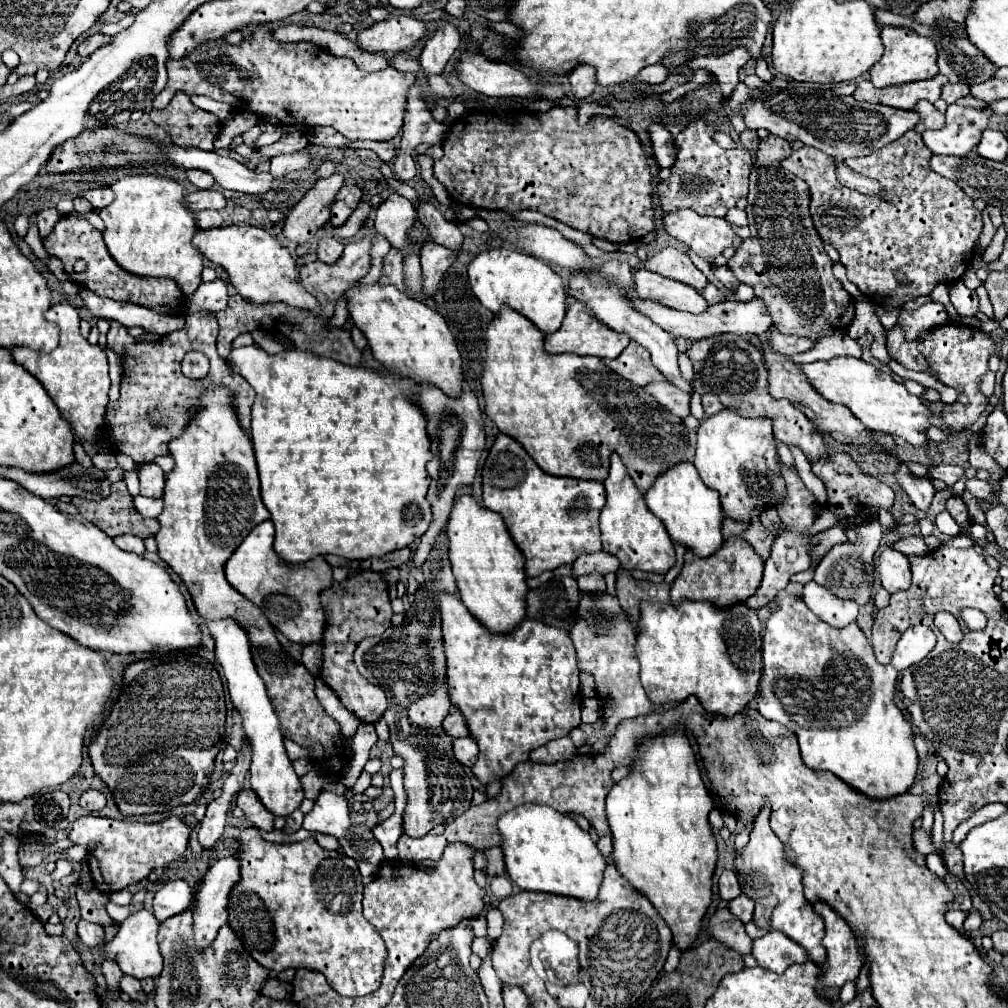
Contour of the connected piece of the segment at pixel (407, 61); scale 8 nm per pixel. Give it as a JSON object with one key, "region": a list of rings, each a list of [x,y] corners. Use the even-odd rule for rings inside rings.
{"region":[[[396,54],[396,56],[392,56],[392,58],[388,60],[388,64],[390,64],[392,68],[396,68],[396,70],[400,70],[400,72],[405,73],[415,73],[420,69],[423,69],[418,60],[410,56],[406,56],[406,54]]]}

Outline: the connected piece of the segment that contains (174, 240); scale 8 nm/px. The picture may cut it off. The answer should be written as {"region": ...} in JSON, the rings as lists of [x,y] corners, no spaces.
{"region":[[[138,174],[138,176],[126,176],[122,180],[118,180],[112,186],[116,200],[102,208],[98,214],[104,220],[104,242],[108,252],[112,254],[112,258],[116,260],[116,264],[120,268],[124,268],[130,274],[136,276],[162,276],[162,278],[170,278],[178,284],[178,288],[184,294],[192,294],[200,284],[202,284],[202,260],[204,256],[200,252],[196,252],[196,248],[192,246],[192,236],[198,232],[196,222],[194,222],[194,214],[186,210],[184,206],[184,188],[180,184],[176,184],[174,180],[168,178],[160,178],[160,176],[152,176],[152,174]]]}

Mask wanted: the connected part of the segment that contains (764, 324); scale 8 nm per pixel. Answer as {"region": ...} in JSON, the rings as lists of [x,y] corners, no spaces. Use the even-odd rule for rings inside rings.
{"region":[[[634,296],[634,306],[646,314],[648,318],[652,318],[652,322],[656,322],[660,328],[664,328],[666,332],[670,332],[672,336],[684,336],[688,340],[702,340],[702,338],[710,338],[716,334],[736,334],[736,336],[760,336],[766,330],[772,328],[772,316],[766,312],[766,306],[760,298],[754,298],[750,302],[722,302],[722,304],[714,304],[708,306],[708,310],[704,310],[702,314],[688,314],[688,312],[678,312],[672,310],[668,306],[660,306],[656,302],[648,302],[648,300],[640,300],[638,296]]]}

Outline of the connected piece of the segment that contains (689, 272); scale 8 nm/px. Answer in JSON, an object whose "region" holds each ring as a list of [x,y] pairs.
{"region":[[[664,248],[654,258],[648,258],[646,270],[672,278],[676,282],[682,282],[686,286],[692,286],[700,294],[708,284],[706,276],[692,264],[688,254],[676,248]]]}

